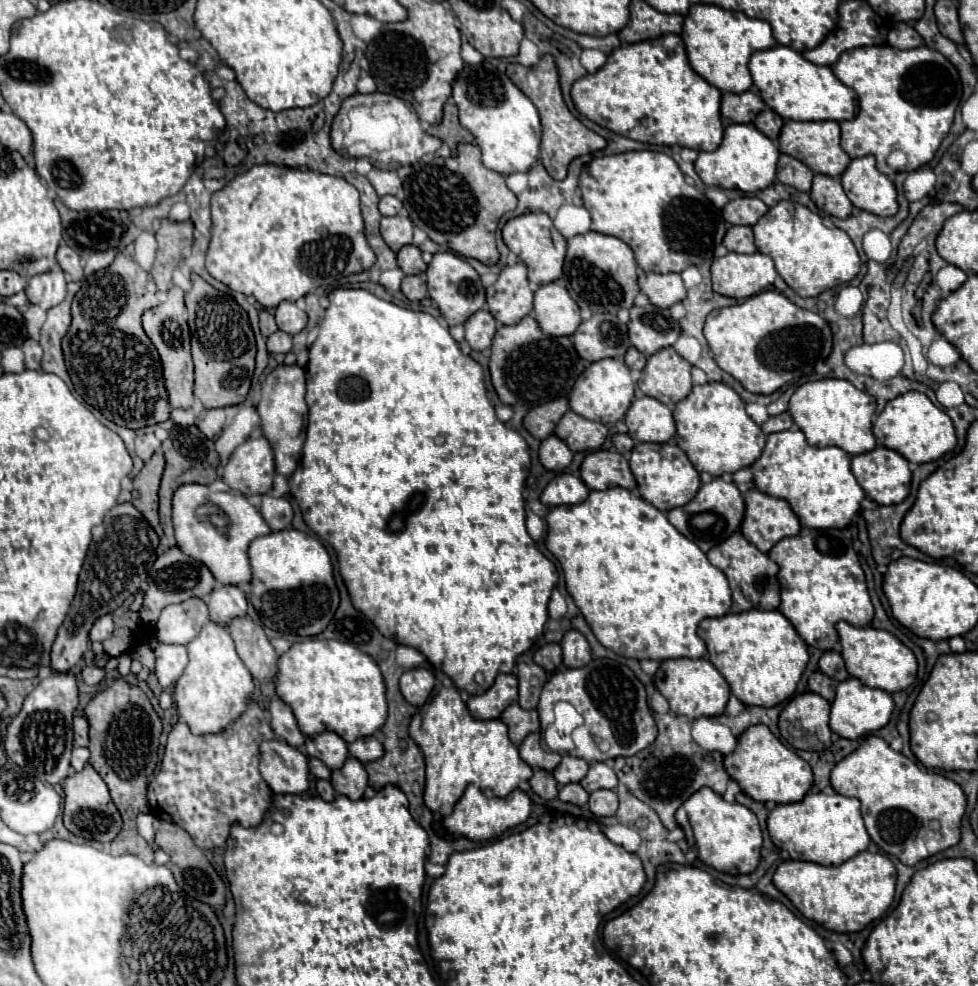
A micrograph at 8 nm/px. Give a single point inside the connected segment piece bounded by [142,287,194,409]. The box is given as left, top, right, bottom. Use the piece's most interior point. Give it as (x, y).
(165, 324)

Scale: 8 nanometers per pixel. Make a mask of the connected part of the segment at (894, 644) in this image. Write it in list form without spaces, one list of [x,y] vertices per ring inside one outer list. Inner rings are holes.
[[[840,621],[836,625],[836,631],[840,635],[842,659],[852,677],[864,681],[864,685],[868,685],[868,687],[884,689],[886,693],[896,693],[896,691],[902,691],[912,685],[912,681],[916,677],[916,669],[918,669],[916,657],[892,633],[874,629],[874,627],[854,627],[844,621]]]

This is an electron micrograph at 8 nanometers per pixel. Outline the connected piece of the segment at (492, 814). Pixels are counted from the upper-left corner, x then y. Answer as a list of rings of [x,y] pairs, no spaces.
[[[470,785],[460,797],[460,801],[456,803],[454,811],[448,817],[444,817],[444,827],[454,835],[462,835],[472,841],[490,841],[494,837],[500,837],[506,829],[524,823],[528,815],[530,815],[530,797],[524,791],[516,789],[504,799],[498,799],[498,797],[488,799],[482,795],[478,787]]]

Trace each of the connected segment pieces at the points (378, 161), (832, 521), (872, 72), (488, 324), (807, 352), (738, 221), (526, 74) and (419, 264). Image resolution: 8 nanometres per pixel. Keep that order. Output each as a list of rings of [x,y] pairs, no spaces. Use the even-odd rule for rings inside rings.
[[[354,93],[348,99],[344,99],[338,115],[334,117],[332,123],[332,147],[334,151],[338,151],[342,157],[364,157],[368,159],[376,169],[384,169],[384,171],[396,171],[402,165],[412,165],[416,163],[422,155],[426,153],[436,153],[436,149],[442,145],[442,141],[434,135],[428,135],[420,129],[420,121],[416,117],[416,111],[412,109],[412,105],[408,105],[408,101],[398,99],[396,95],[388,95],[388,93]],[[352,107],[368,107],[370,115],[374,119],[386,119],[386,145],[344,145],[344,135],[350,129],[350,119],[348,119],[348,111]]]
[[[786,429],[778,433],[770,433],[766,437],[766,447],[762,455],[750,465],[754,475],[754,485],[758,491],[788,501],[790,509],[796,513],[802,527],[808,529],[842,529],[850,523],[850,519],[860,511],[860,503],[866,497],[856,477],[850,471],[850,455],[840,447],[812,447],[806,443],[804,433],[800,429]]]
[[[872,45],[872,47],[856,47],[850,51],[844,51],[838,61],[830,67],[844,85],[854,89],[858,95],[858,115],[852,121],[842,121],[842,149],[854,159],[854,157],[864,157],[872,153],[876,157],[878,169],[886,175],[892,173],[892,169],[886,165],[886,157],[894,151],[900,149],[906,153],[908,163],[906,171],[914,171],[936,155],[942,139],[948,135],[952,127],[952,119],[956,113],[956,107],[962,97],[962,85],[956,67],[936,49],[928,49],[926,45],[920,45],[916,49],[900,51],[890,45]]]
[[[480,309],[464,321],[464,329],[466,329],[464,339],[470,345],[470,349],[482,351],[488,349],[492,343],[492,337],[496,333],[496,321],[486,309]]]
[[[762,291],[738,305],[712,311],[704,325],[704,337],[710,351],[714,353],[718,367],[738,379],[746,391],[762,395],[770,395],[784,383],[800,379],[802,375],[810,375],[814,371],[814,365],[818,361],[826,361],[828,353],[832,351],[832,333],[828,323],[818,313],[794,305],[778,291]]]
[[[738,197],[724,205],[722,217],[730,225],[754,225],[766,211],[768,207],[758,197]]]
[[[544,55],[540,59],[538,65],[534,67],[524,67],[518,63],[510,63],[506,69],[510,81],[536,105],[538,113],[540,113],[540,121],[542,121],[542,145],[540,145],[540,161],[546,167],[546,171],[550,173],[552,179],[562,181],[566,177],[566,169],[568,163],[574,157],[586,155],[586,153],[594,153],[598,149],[606,147],[606,141],[590,131],[588,127],[584,127],[566,107],[564,99],[562,99],[562,91],[560,91],[560,83],[558,83],[558,73],[556,73],[556,65],[552,61],[550,55]]]
[[[406,245],[398,251],[398,267],[404,275],[420,275],[426,271],[426,263],[422,261],[422,253],[414,245]]]

